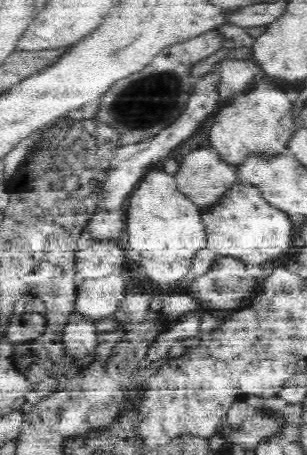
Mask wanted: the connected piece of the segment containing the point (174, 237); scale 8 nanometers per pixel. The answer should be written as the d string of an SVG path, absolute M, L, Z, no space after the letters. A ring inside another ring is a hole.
M158 167L150 171L130 194L126 221L128 243L130 249L134 249L144 259L160 259L140 261L138 265L154 286L165 295L170 295L172 289L190 275L199 249L207 247L208 230L202 221L201 211L180 193L175 176L162 173L164 170Z

